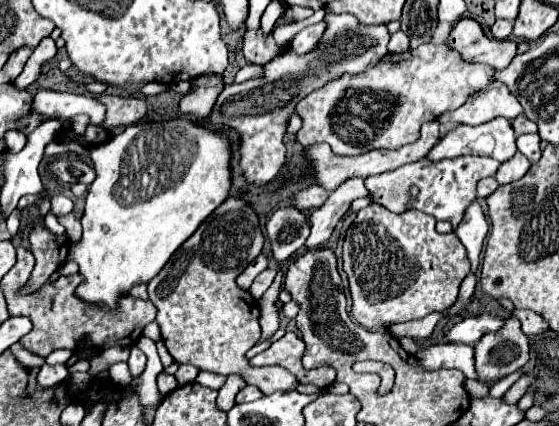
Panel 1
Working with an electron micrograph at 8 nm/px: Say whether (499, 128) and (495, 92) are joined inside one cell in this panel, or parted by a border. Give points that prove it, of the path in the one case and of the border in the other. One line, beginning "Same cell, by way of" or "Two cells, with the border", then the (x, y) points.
Two cells, with the border (447, 129), (460, 126), (461, 124), (478, 126), (498, 117), (511, 121)

